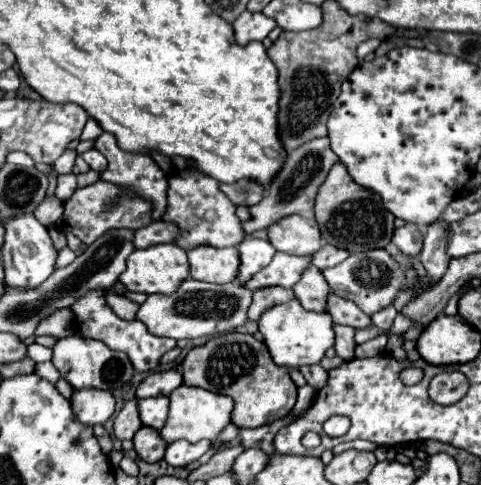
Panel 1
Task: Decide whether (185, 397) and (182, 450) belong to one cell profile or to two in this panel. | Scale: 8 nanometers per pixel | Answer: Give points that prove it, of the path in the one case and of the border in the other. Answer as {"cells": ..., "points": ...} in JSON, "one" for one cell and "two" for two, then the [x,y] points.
{"cells":"two","points":[[166,445],[170,443],[175,443],[179,440],[188,440],[189,442],[197,443],[200,442],[202,439],[209,439],[209,442],[213,442]]}

